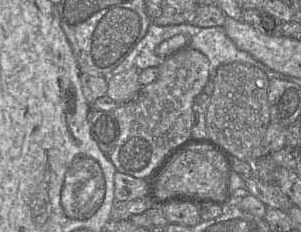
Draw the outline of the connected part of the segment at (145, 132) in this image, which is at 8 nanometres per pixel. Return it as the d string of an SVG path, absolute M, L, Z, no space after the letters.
M186 46L164 58L158 66L157 78L152 83L142 86L131 101L118 105L105 94L90 104L90 108L93 110L113 112L113 116L117 121L118 137L113 150L108 155L116 171L136 178L144 178L171 148L191 136L193 101L198 94L203 92L208 82L209 67L209 60L202 52Z

